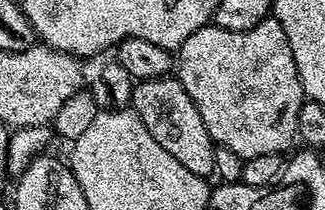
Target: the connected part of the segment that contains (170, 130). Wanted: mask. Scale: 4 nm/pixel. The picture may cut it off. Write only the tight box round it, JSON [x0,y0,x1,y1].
[132,77,214,177]

